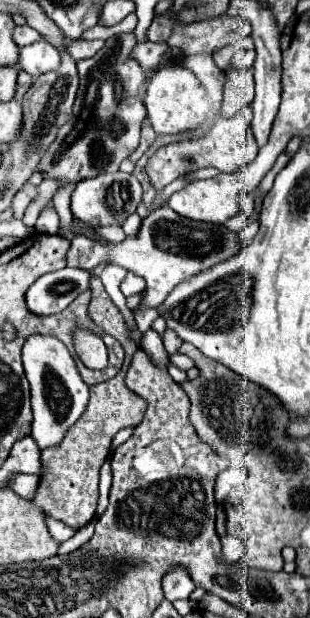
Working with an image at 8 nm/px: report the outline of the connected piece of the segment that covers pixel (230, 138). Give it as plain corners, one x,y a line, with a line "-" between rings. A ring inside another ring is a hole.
245,106
237,116
233,116
231,120
219,118
203,136
199,138
191,138
191,140
181,140
175,144
167,144
161,146
153,156
151,156
151,164
147,164
147,174
151,178
151,184
155,186
157,194
163,192
163,188
173,182
175,178
195,172
199,168
207,168
213,166
221,172
237,172
241,170
245,164
253,162
259,148
253,140
253,132
249,128
253,118
253,108

